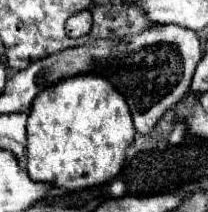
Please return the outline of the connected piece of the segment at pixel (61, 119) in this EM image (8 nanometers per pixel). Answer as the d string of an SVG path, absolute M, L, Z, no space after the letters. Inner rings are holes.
M77 75L73 79L59 81L55 87L49 87L49 89L41 91L41 95L37 95L37 99L33 101L33 107L29 111L29 121L27 121L27 173L33 181L43 181L43 183L49 183L49 185L65 189L65 191L77 191L77 189L103 185L103 183L115 179L121 173L123 163L125 163L125 151L133 143L133 139L135 139L135 127L133 127L133 121L131 121L129 107L123 101L123 95L119 95L119 91L107 79L103 79L99 75Z

